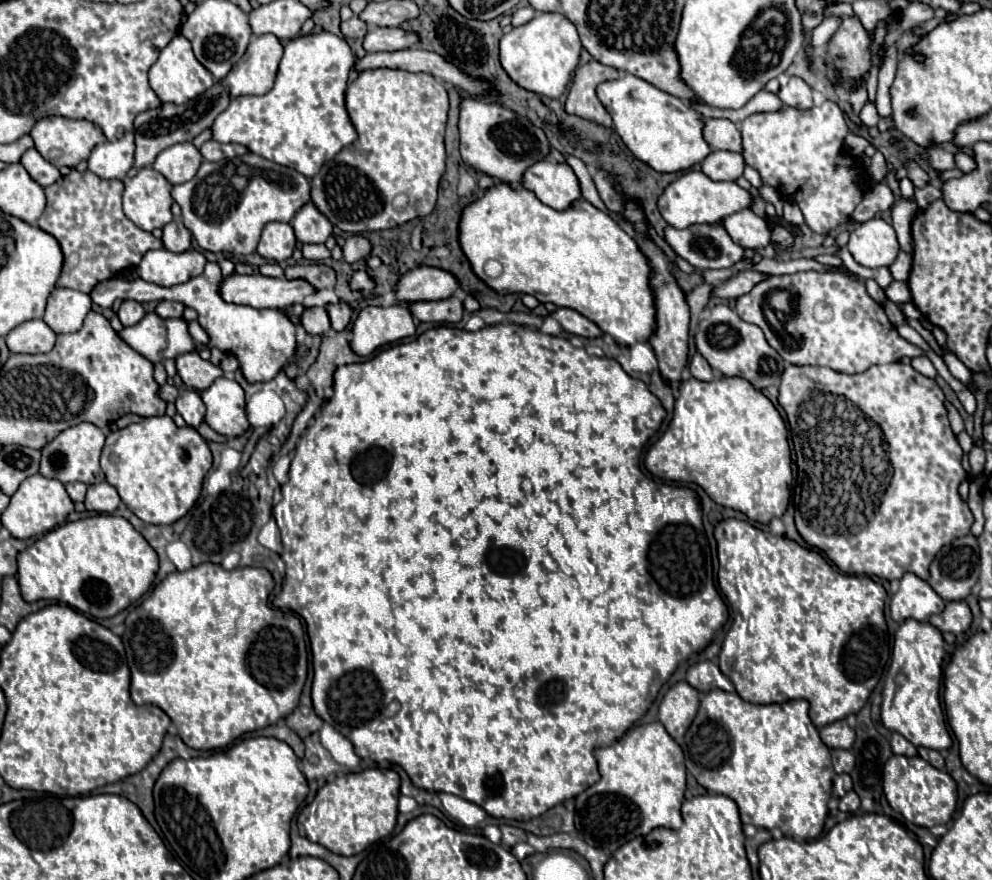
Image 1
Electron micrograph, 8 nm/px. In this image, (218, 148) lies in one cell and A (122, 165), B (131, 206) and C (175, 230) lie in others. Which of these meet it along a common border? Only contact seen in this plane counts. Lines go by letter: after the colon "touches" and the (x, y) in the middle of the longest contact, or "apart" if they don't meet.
A: apart
B: apart
C: apart

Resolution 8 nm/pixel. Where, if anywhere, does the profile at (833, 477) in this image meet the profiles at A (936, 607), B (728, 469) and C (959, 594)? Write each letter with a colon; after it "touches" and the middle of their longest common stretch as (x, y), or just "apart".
A: touches (914, 574)
B: touches (794, 473)
C: touches (940, 549)

